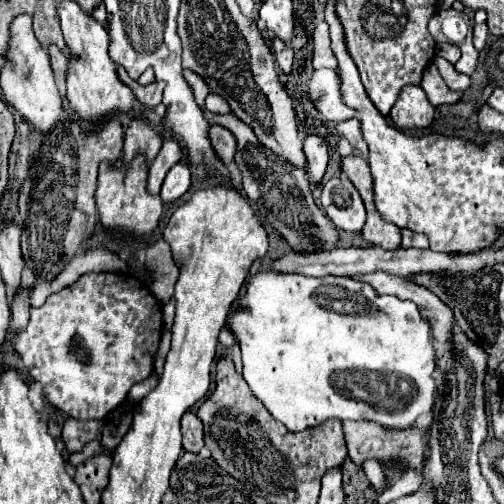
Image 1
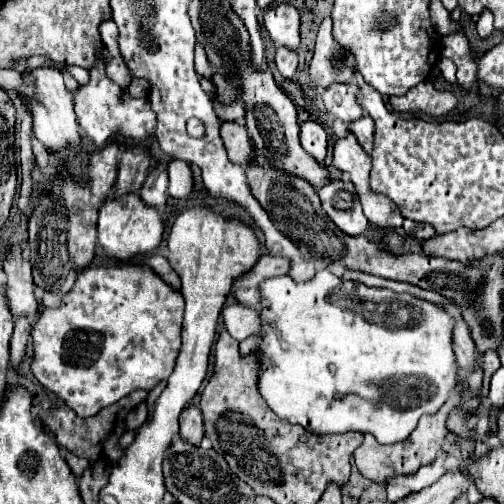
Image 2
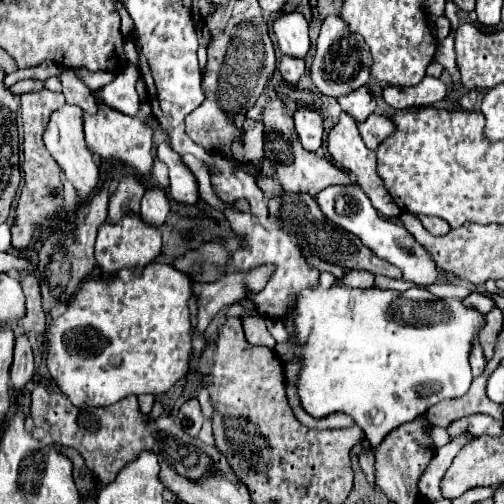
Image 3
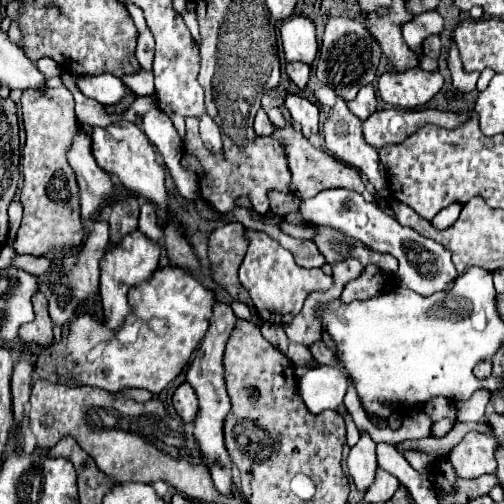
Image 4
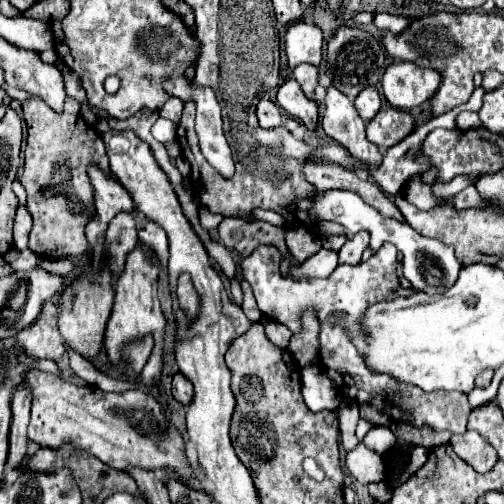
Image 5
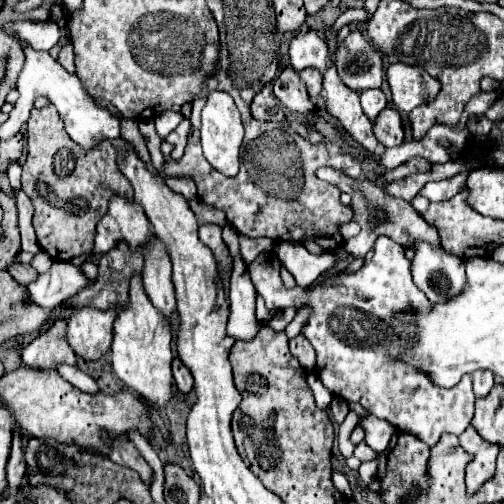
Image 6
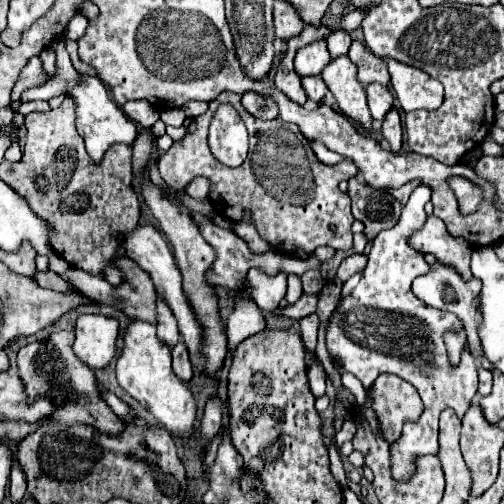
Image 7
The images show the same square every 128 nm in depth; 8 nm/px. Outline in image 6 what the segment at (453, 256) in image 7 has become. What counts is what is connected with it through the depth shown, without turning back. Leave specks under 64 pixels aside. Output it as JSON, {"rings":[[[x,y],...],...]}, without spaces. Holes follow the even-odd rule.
{"rings":[[[318,168],[316,176],[320,180],[324,180],[324,182],[328,182],[328,184],[334,184],[336,188],[340,188],[340,192],[350,194],[352,196],[352,204],[356,204],[356,208],[360,208],[360,216],[356,216],[356,220],[358,220],[358,224],[360,224],[362,230],[360,230],[358,236],[344,240],[344,248],[346,248],[346,252],[350,256],[364,258],[366,252],[374,246],[374,242],[376,242],[378,236],[390,236],[392,240],[396,240],[402,246],[410,246],[412,242],[428,242],[432,246],[440,246],[438,232],[430,224],[426,224],[420,218],[420,214],[416,214],[416,210],[410,206],[410,202],[394,198],[394,196],[386,194],[382,188],[378,188],[374,184],[354,180],[354,178],[346,176],[340,170],[334,170],[334,168]]]}

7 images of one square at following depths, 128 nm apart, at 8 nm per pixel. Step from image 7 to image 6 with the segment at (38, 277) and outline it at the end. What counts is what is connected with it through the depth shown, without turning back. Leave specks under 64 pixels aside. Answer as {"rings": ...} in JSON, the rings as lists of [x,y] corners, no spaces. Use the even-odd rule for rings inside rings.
{"rings":[[[20,262],[10,264],[6,270],[8,270],[8,274],[10,274],[18,284],[28,284],[28,280],[32,280],[32,278],[38,276],[36,270],[34,270],[30,264],[20,264]]]}

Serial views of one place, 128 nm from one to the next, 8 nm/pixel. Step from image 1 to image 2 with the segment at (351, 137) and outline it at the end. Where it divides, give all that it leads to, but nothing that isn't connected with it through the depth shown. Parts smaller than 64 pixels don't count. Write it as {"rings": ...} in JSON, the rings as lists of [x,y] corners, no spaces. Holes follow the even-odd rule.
{"rings":[[[362,116],[358,120],[354,120],[352,124],[348,124],[348,132],[352,132],[358,140],[358,144],[364,148],[366,154],[372,152],[372,132],[374,132],[374,124],[372,120],[368,120],[368,116]]]}

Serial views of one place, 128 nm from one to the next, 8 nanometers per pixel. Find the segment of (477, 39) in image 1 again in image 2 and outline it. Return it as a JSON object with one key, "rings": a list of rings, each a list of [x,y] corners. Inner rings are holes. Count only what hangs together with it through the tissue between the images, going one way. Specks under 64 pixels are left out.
{"rings":[[[484,10],[484,12],[480,14],[478,22],[476,22],[476,30],[478,30],[478,36],[480,36],[480,38],[488,38],[488,36],[492,34],[492,30],[494,30],[492,22],[494,22],[494,20],[492,20],[492,12]]]}

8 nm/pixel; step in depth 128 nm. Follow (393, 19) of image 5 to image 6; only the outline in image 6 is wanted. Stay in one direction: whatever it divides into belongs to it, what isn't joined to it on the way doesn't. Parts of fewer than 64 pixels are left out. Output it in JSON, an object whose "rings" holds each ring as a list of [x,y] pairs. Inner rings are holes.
{"rings":[[[360,8],[360,10],[346,10],[338,20],[336,20],[336,24],[334,24],[334,28],[336,30],[340,30],[342,26],[346,26],[346,24],[350,24],[350,22],[368,22],[370,20],[370,12],[366,12],[364,8]]]}

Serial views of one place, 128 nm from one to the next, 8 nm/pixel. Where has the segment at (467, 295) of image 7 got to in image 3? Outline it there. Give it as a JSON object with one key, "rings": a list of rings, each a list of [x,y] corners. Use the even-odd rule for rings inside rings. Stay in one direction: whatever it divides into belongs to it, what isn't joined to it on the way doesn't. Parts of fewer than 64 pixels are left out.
{"rings":[[[358,184],[328,186],[316,196],[316,200],[320,204],[320,210],[326,214],[326,218],[330,218],[338,226],[342,226],[346,232],[358,236],[364,246],[368,246],[376,252],[376,256],[380,256],[380,258],[388,260],[390,264],[398,266],[404,274],[404,280],[410,280],[410,282],[420,284],[420,286],[436,282],[436,276],[440,274],[440,270],[436,268],[434,260],[430,260],[428,252],[424,252],[424,248],[420,244],[416,244],[414,236],[402,224],[382,218],[372,208],[368,196],[362,192],[362,188]]]}

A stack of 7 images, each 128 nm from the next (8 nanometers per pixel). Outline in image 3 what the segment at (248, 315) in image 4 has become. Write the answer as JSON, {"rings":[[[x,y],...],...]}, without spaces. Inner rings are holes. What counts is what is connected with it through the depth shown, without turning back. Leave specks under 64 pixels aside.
{"rings":[[[246,316],[242,320],[242,324],[244,324],[244,334],[246,334],[248,344],[266,346],[266,348],[274,350],[276,340],[270,336],[270,332],[266,330],[266,324],[264,324],[264,320],[260,316]]]}

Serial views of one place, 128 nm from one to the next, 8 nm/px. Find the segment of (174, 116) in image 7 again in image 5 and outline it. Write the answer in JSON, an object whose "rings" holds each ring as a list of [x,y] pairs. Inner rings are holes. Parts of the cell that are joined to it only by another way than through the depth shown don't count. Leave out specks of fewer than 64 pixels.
{"rings":[[[160,116],[160,118],[154,122],[154,126],[152,126],[152,136],[154,136],[158,142],[162,142],[162,144],[174,142],[174,140],[176,140],[176,126],[174,126],[174,122]]]}

